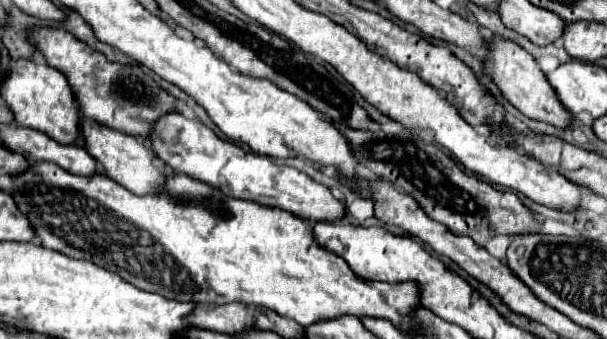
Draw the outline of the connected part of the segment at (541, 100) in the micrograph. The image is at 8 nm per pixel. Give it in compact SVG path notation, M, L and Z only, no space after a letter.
M494 38L494 52L490 56L484 56L484 70L486 74L498 84L502 94L528 118L540 120L546 124L552 124L554 128L570 128L572 126L572 114L562 106L558 94L554 88L550 88L550 82L534 56L530 56L524 48L520 48L516 42Z

